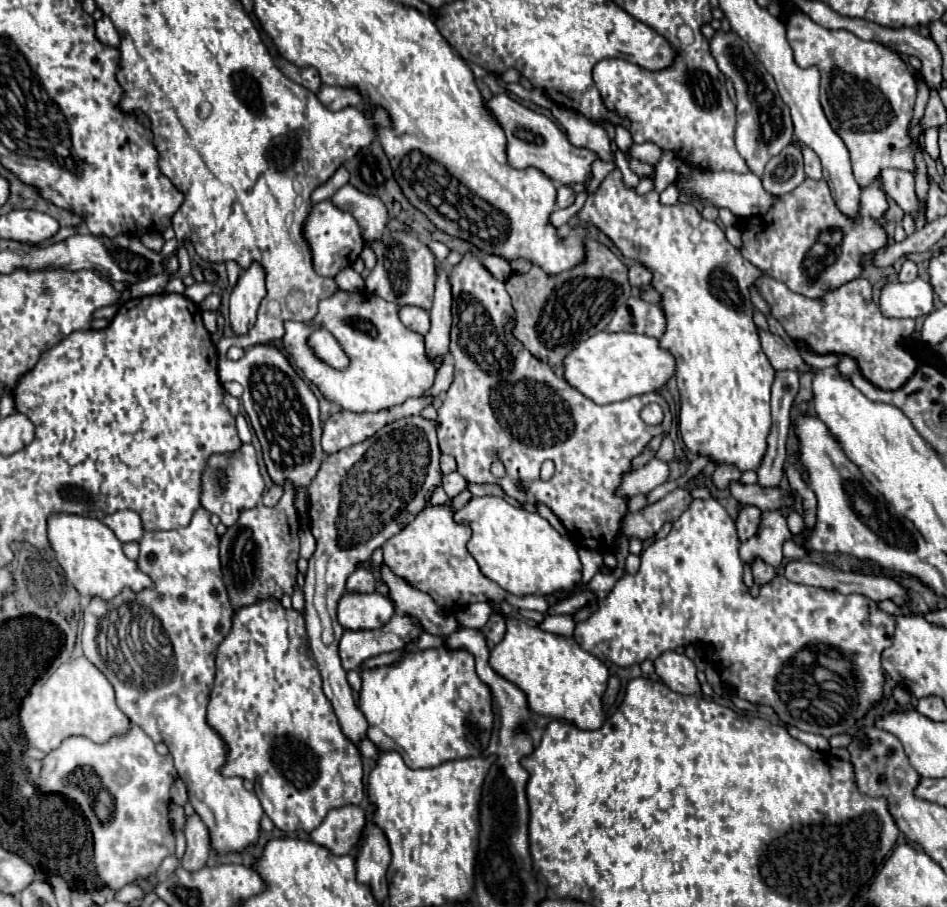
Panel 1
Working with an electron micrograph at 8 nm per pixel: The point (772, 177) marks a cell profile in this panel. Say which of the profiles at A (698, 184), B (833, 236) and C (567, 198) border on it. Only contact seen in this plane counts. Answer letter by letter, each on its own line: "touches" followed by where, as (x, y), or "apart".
A: touches (766, 189)
B: touches (793, 188)
C: apart

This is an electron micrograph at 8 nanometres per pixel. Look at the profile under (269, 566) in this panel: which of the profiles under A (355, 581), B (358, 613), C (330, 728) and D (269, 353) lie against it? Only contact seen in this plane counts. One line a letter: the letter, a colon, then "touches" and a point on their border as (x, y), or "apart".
A: apart
B: apart
C: touches (259, 601)
D: touches (292, 497)

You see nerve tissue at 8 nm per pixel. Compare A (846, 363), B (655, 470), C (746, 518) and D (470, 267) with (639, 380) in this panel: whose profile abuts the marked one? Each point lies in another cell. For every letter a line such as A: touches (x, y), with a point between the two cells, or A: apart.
A: apart
B: apart
C: apart
D: touches (596, 402)

